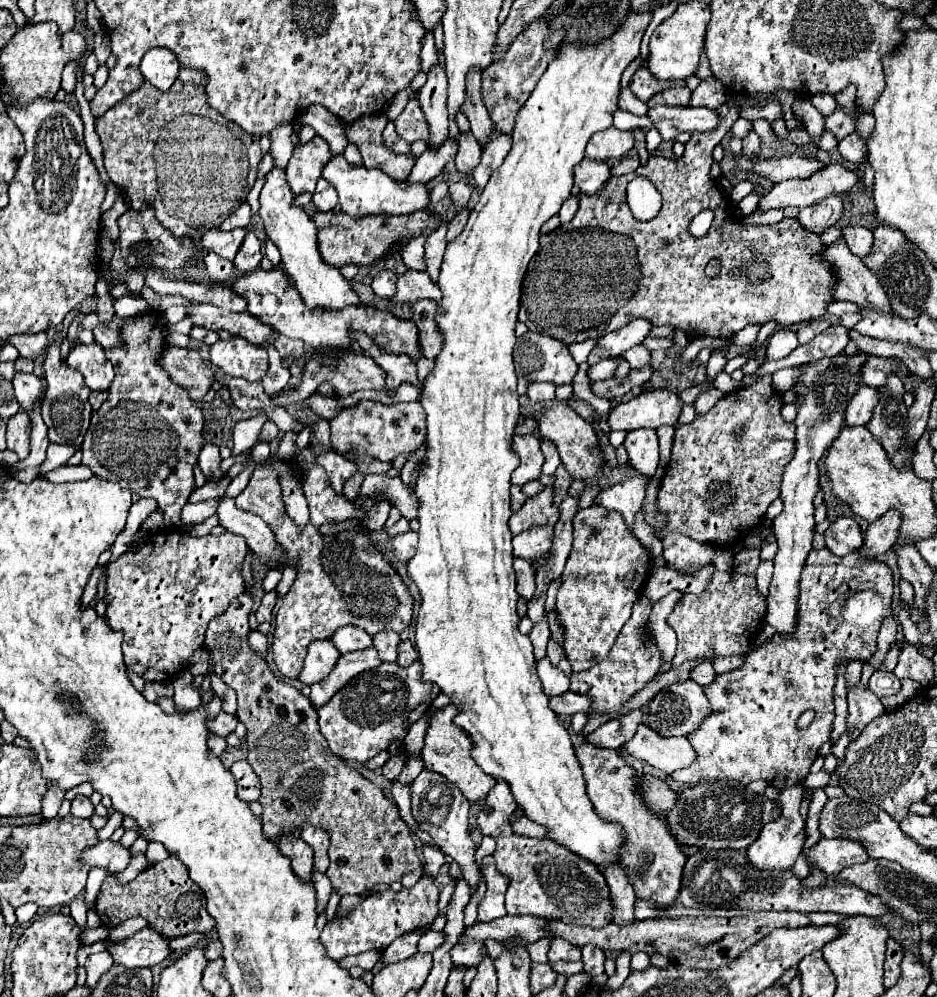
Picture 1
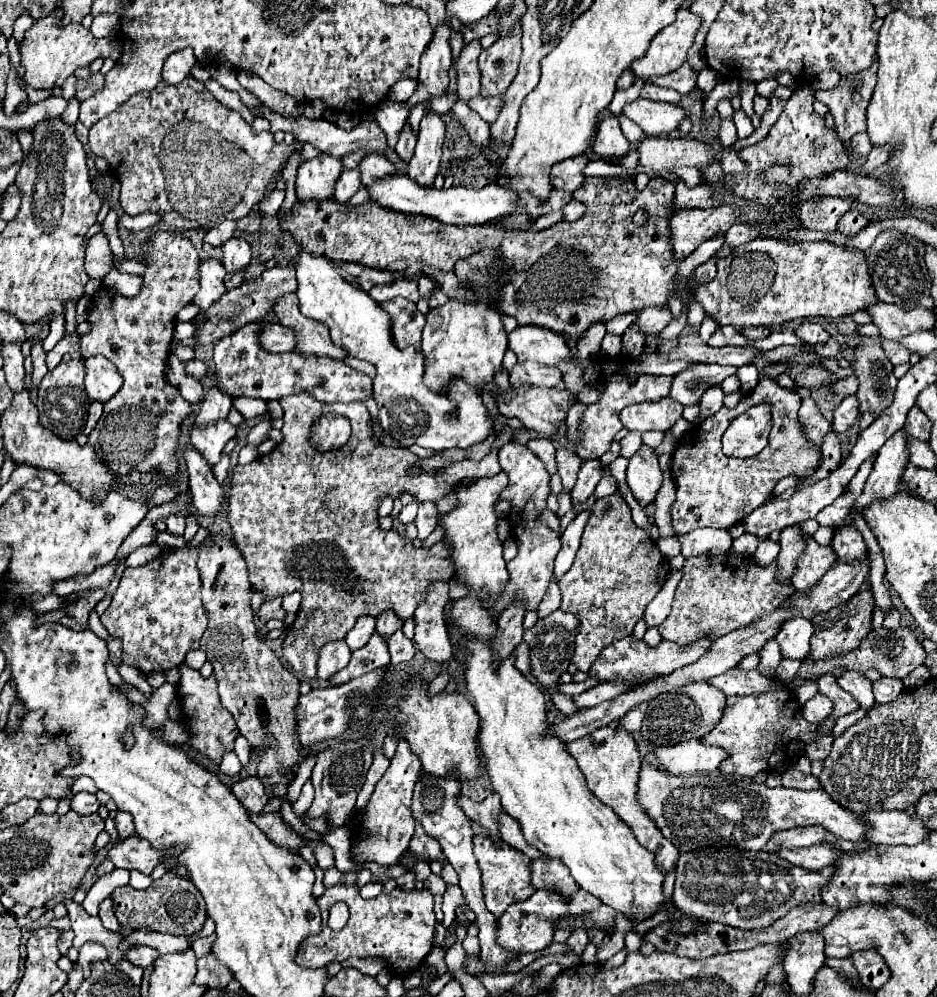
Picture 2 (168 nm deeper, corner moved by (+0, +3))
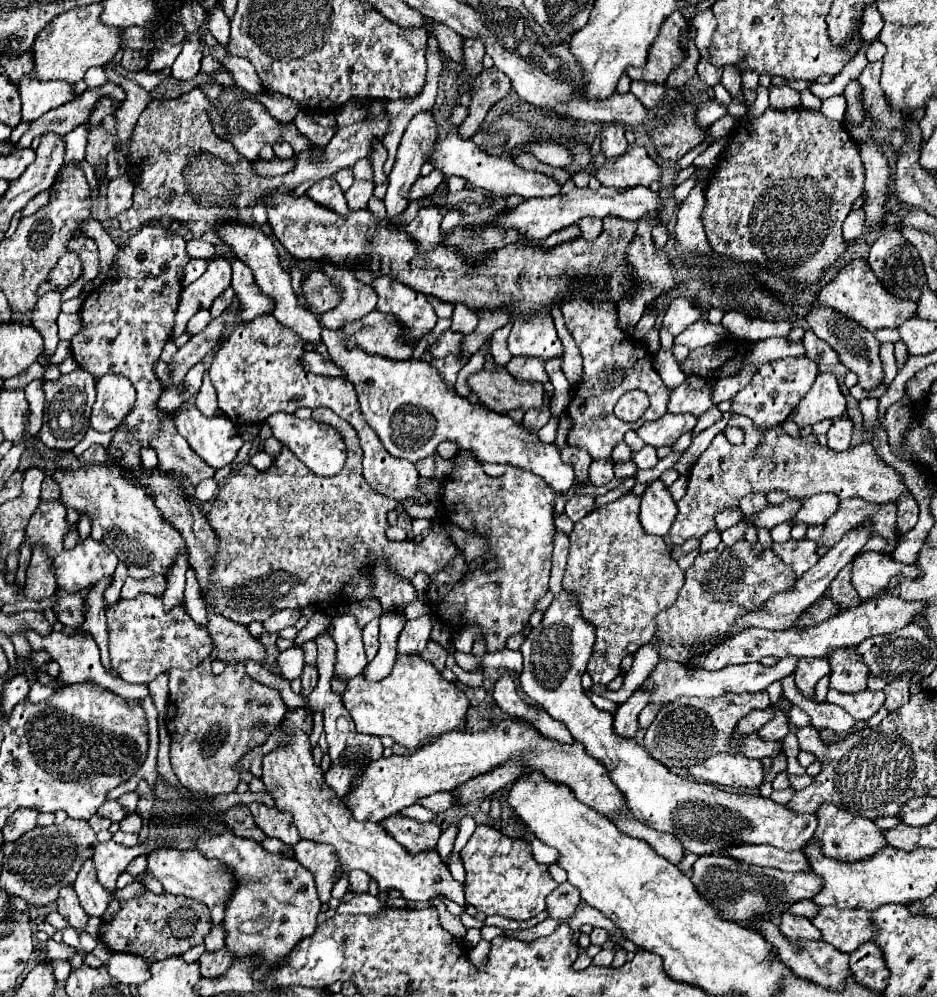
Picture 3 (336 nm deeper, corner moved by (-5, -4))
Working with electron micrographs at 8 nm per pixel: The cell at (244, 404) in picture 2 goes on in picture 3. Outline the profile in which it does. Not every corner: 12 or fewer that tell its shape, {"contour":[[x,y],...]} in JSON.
{"contour":[[276,412],[272,434],[320,476],[346,462],[334,426]]}

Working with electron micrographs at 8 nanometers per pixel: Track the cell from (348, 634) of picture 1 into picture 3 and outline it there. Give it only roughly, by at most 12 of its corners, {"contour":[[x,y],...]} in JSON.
{"contour":[[378,618],[362,628],[366,658],[378,652]]}

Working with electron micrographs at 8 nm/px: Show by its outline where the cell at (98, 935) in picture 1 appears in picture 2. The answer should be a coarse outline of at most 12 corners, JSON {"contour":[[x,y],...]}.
{"contour":[[71,929],[59,933],[59,951],[67,955],[73,945],[74,933]]}

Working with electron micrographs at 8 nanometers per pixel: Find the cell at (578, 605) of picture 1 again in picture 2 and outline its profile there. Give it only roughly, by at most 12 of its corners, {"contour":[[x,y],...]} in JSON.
{"contour":[[619,493],[597,499],[559,579],[589,671],[633,633],[665,559]]}

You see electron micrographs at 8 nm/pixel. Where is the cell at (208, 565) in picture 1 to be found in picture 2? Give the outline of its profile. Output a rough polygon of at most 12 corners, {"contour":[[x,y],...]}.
{"contour":[[201,549],[125,569],[101,615],[121,661],[179,667],[207,629]]}

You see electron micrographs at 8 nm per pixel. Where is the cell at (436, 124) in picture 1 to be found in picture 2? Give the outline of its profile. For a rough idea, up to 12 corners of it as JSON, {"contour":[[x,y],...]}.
{"contour":[[429,111],[421,121],[407,177],[431,187],[439,173],[445,123]]}

